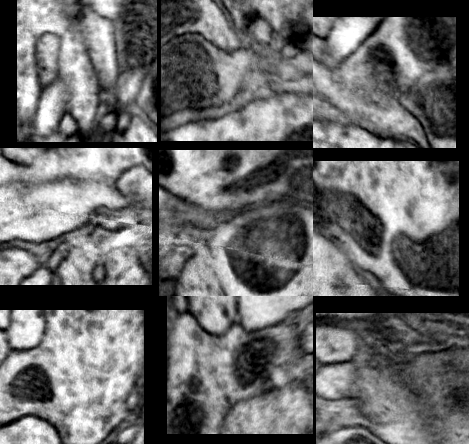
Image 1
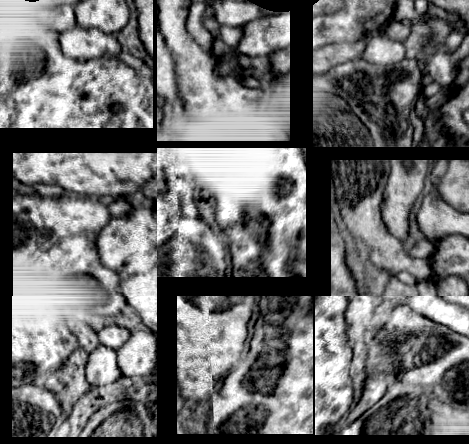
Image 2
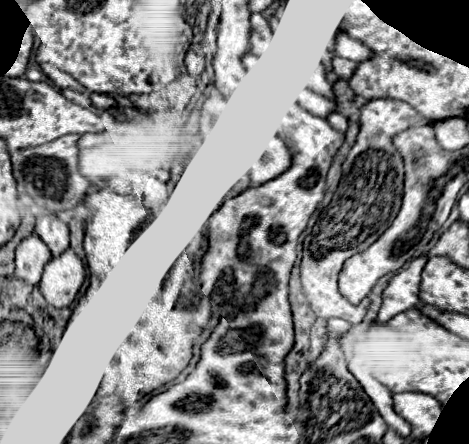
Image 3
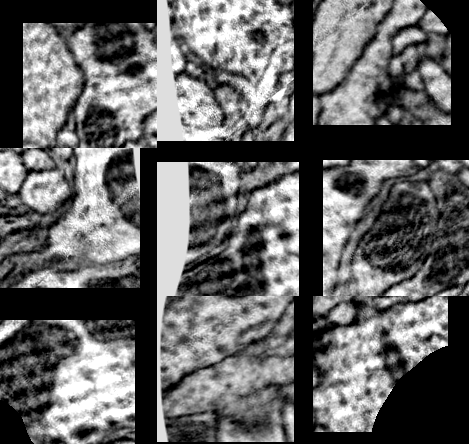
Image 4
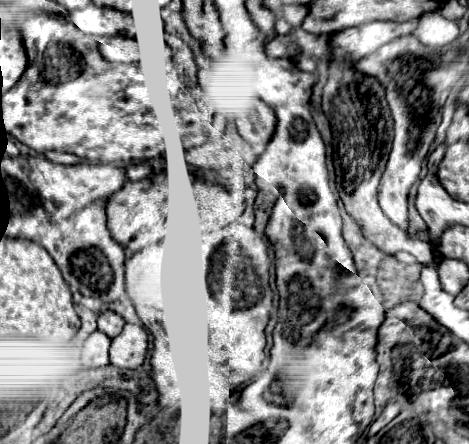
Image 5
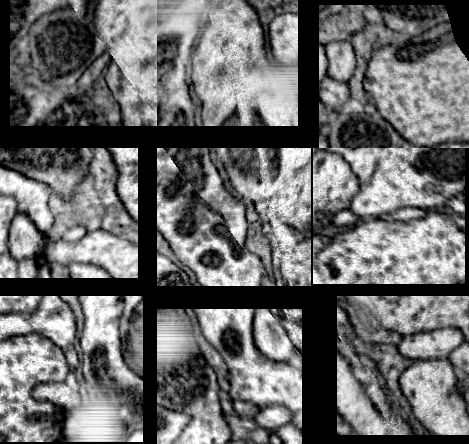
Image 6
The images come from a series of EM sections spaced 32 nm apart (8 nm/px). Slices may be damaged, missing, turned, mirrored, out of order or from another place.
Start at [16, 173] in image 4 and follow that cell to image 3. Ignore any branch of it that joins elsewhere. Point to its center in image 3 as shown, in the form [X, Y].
[31, 257]

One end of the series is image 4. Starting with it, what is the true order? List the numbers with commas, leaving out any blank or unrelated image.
4, 1, 2, 5, 6, 3

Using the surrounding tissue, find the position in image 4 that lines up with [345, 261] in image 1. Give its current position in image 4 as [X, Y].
[97, 258]

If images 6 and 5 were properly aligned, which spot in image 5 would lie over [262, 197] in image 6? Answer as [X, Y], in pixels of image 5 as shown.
[241, 230]

